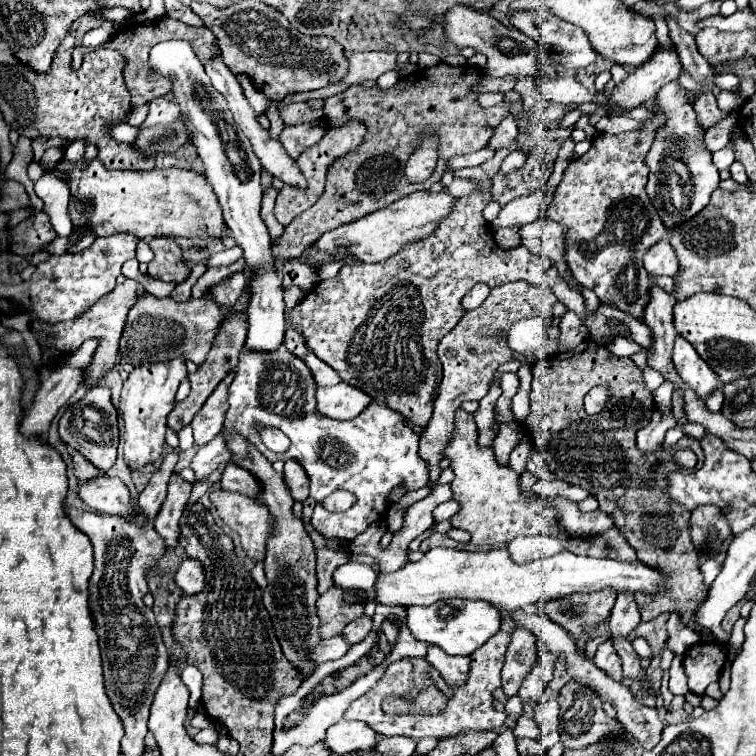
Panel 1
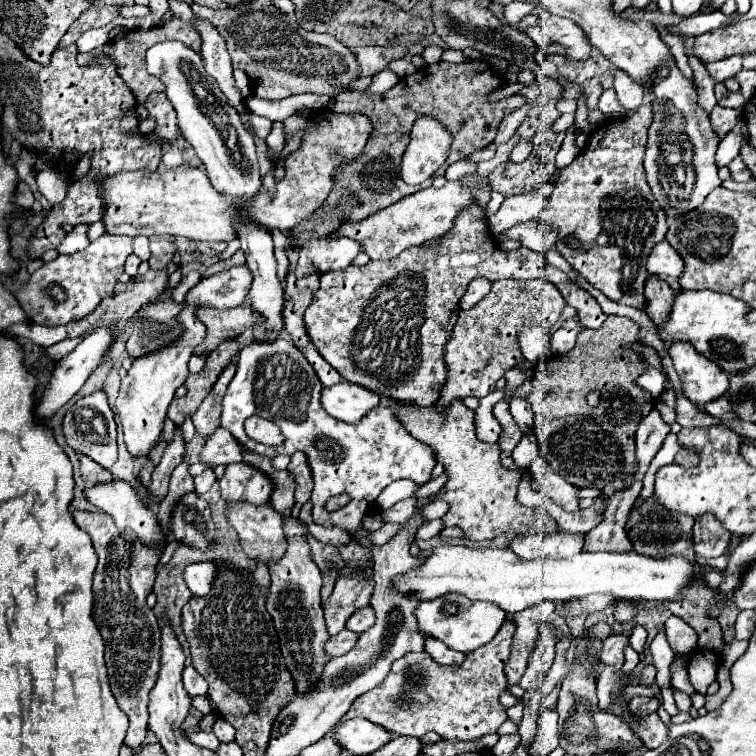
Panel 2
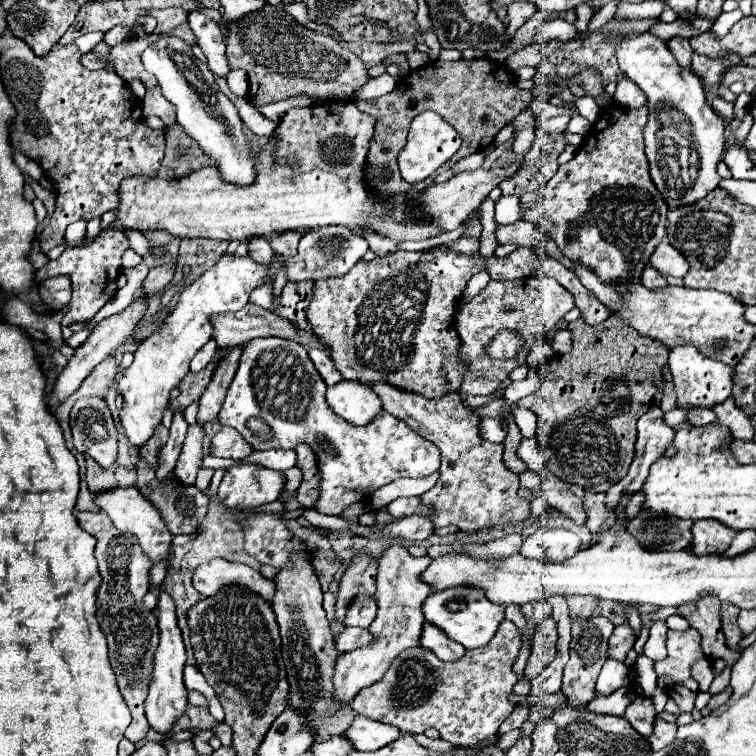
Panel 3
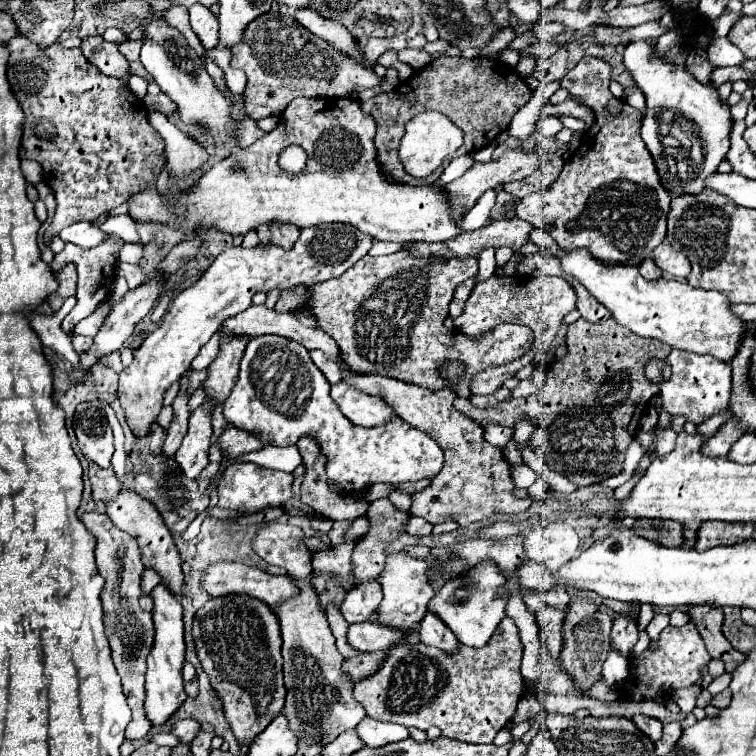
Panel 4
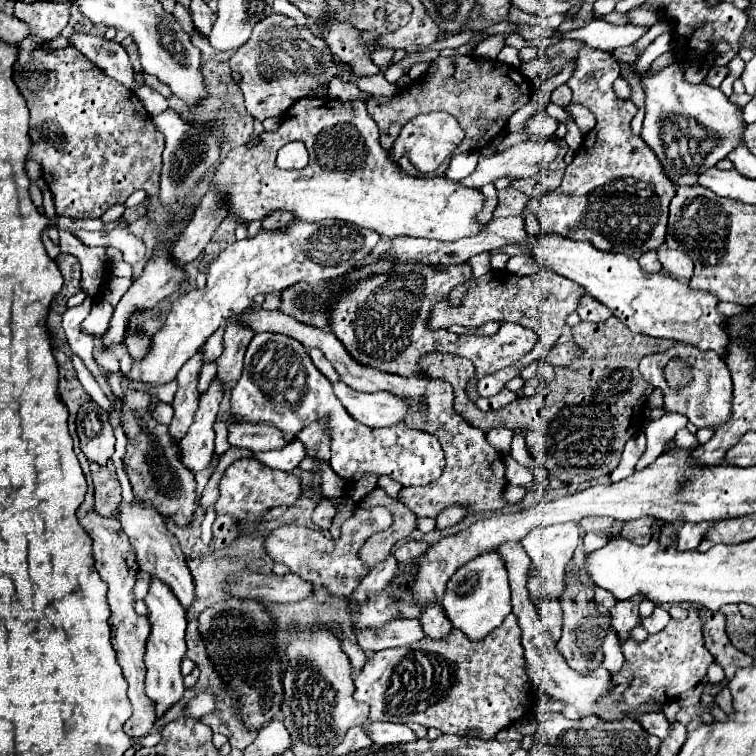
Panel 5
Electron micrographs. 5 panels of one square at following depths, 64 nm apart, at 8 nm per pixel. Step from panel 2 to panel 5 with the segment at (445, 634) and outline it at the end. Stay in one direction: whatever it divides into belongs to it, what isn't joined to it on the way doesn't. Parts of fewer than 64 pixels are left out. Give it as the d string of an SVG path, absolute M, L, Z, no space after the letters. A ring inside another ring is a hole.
M486 552L464 564L446 584L446 594L440 600L444 614L452 622L454 628L462 630L464 636L472 642L484 640L494 628L502 624L502 620L510 614L510 592L508 592L508 574L504 568L504 560L498 552Z

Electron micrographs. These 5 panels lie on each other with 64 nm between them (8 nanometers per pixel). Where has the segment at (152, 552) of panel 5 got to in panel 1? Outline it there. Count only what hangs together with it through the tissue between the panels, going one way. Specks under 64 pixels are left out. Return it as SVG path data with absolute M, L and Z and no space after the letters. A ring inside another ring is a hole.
M98 476L78 484L80 500L96 512L114 514L122 518L134 518L136 508L130 506L130 492L118 480L110 476Z

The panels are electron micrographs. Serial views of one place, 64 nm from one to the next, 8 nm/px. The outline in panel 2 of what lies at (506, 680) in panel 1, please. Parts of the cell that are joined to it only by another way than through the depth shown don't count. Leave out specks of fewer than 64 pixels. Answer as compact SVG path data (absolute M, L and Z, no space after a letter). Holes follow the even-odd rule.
M540 602L514 616L516 632L514 632L514 642L512 642L512 652L510 652L508 664L504 666L508 688L520 682L520 678L526 670L528 658L530 658L532 650L536 648L538 624L540 624L540 620L546 620L552 612L554 612L552 602Z

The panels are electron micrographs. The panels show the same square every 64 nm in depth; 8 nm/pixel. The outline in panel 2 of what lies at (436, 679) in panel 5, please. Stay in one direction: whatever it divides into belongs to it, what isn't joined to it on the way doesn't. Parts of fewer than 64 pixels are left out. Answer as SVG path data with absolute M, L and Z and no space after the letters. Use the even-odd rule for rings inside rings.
M506 620L502 624L502 628L498 630L498 634L492 638L492 642L470 652L466 656L466 662L456 668L436 664L428 656L428 652L410 652L392 664L390 674L384 678L384 682L380 686L362 694L352 704L352 708L346 712L346 718L360 716L360 718L366 718L366 720L386 728L388 732L392 732L396 736L402 734L402 736L414 736L414 738L422 738L428 732L436 732L444 740L476 740L480 736L492 734L508 718L502 704L498 704L498 696L500 696L500 692L506 690L504 664L510 656L512 636L514 636L514 624L510 620Z

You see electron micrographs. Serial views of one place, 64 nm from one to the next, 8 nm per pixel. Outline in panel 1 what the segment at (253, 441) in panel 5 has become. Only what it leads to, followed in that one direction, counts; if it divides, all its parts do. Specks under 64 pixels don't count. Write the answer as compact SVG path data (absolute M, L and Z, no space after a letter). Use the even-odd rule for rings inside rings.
M218 434L210 444L202 446L192 458L190 470L194 472L194 480L190 484L206 480L208 474L212 474L218 468L218 464L228 464L228 462L230 462L230 452L226 448L226 440L222 434Z

